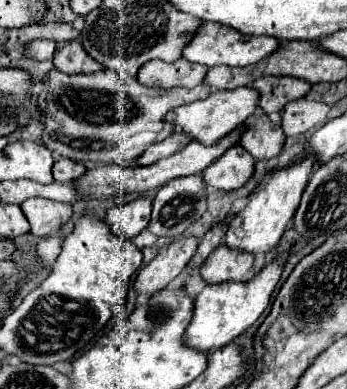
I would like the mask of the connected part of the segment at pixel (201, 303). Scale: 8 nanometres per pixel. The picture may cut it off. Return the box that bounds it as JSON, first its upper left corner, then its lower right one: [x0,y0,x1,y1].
[182,254,286,352]

